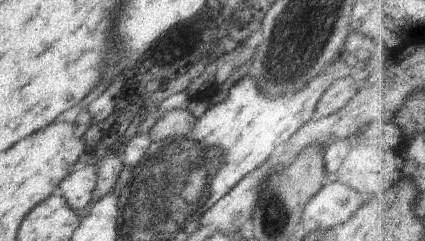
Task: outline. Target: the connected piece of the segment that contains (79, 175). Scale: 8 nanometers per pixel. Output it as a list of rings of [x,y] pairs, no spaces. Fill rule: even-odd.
[[[86,165],[72,172],[60,182],[63,197],[74,211],[80,211],[92,202],[91,194],[98,178],[98,166]]]

